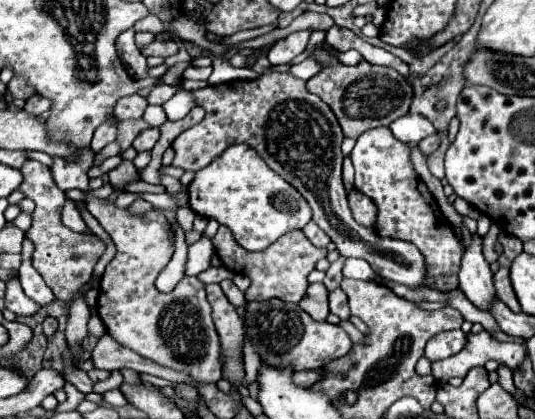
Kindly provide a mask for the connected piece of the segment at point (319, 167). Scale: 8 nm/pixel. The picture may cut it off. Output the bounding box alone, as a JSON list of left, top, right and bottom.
[173,71,423,287]

